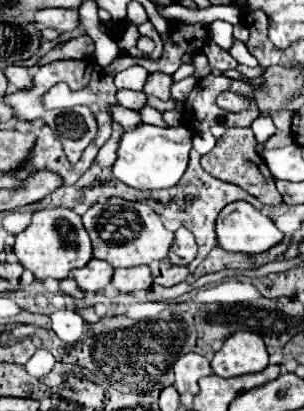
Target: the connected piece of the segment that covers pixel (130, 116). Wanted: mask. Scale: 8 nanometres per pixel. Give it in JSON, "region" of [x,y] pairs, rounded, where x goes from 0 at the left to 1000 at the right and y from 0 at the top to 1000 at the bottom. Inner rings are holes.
{"region":[[[398,255],[378,265],[365,265],[372,270],[372,290],[405,309],[405,314],[438,314],[438,309],[451,309],[451,304],[464,304],[470,294],[464,294],[464,285],[457,285],[457,275],[444,275],[444,270],[424,270],[424,265],[405,265]]]}

